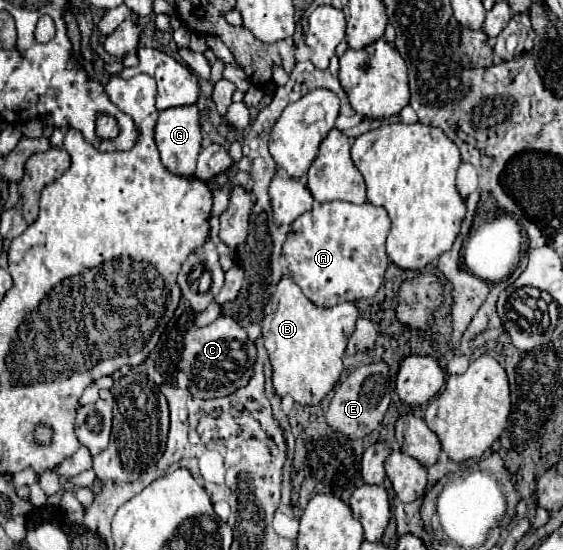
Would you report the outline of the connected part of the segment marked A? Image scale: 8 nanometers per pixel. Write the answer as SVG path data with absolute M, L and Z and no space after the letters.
M344 201L314 203L312 211L292 223L284 243L284 257L290 261L288 275L316 305L334 307L344 301L372 297L382 285L390 263L384 247L388 231L390 219L384 207Z

